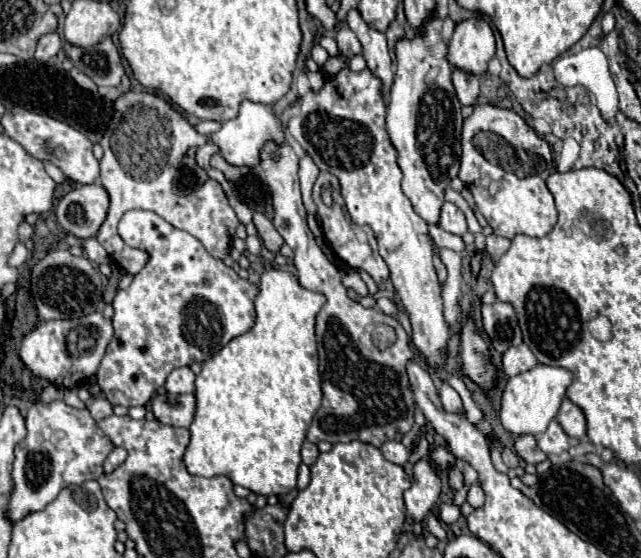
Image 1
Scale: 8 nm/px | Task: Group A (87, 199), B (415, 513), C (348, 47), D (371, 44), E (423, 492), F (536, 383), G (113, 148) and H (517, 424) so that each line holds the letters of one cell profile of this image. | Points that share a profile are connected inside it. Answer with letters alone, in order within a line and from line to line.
A
B E
C
D
F H
G

